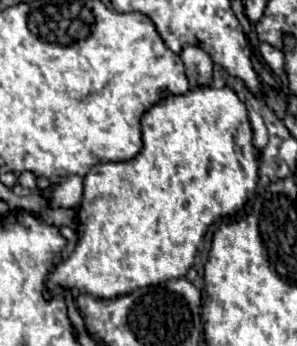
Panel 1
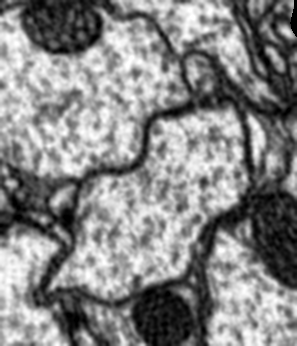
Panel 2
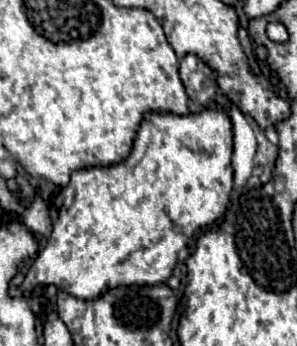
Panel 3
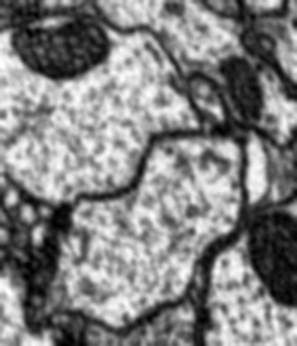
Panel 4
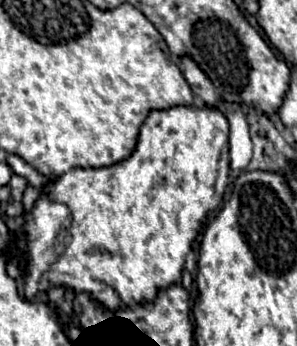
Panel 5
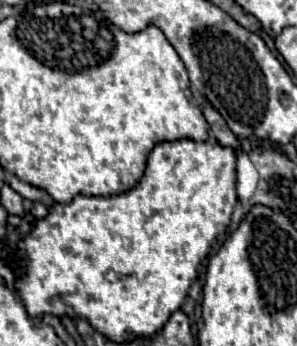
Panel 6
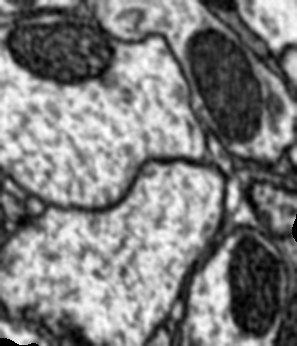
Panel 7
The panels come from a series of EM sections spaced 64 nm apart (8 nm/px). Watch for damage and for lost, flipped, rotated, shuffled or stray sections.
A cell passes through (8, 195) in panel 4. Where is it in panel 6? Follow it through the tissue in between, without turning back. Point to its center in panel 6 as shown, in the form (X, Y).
(12, 201)

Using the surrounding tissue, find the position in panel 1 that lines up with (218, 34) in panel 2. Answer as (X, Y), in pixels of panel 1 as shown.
(217, 33)

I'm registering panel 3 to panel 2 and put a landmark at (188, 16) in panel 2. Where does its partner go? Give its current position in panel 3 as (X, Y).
(185, 11)

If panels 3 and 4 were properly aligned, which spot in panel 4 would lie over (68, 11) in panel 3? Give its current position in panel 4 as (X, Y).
(64, 39)

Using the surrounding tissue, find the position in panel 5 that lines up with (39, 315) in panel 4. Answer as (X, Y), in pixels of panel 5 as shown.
(32, 285)

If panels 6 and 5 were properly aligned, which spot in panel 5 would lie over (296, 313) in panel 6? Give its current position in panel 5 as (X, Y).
(289, 282)

